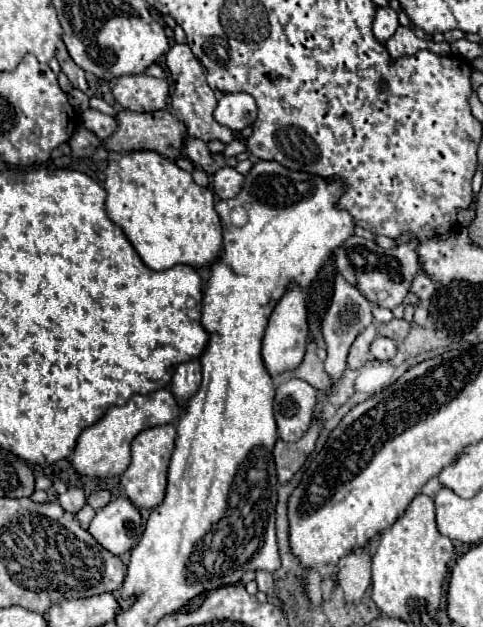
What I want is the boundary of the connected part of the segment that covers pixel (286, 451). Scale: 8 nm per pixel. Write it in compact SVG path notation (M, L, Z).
M325 417L313 419L305 437L301 437L301 441L295 441L295 443L283 443L281 439L277 439L273 457L275 457L275 465L277 465L279 483L289 481L299 471L299 467L305 463L307 455L315 449L315 441L317 441L323 425L325 425Z

